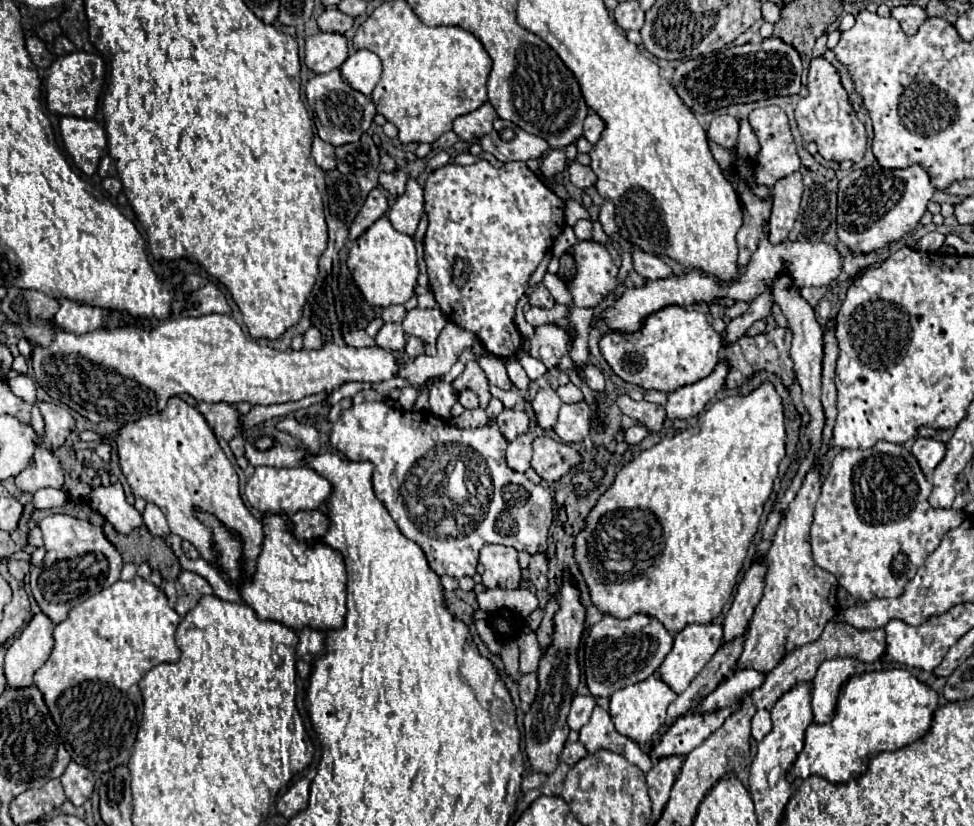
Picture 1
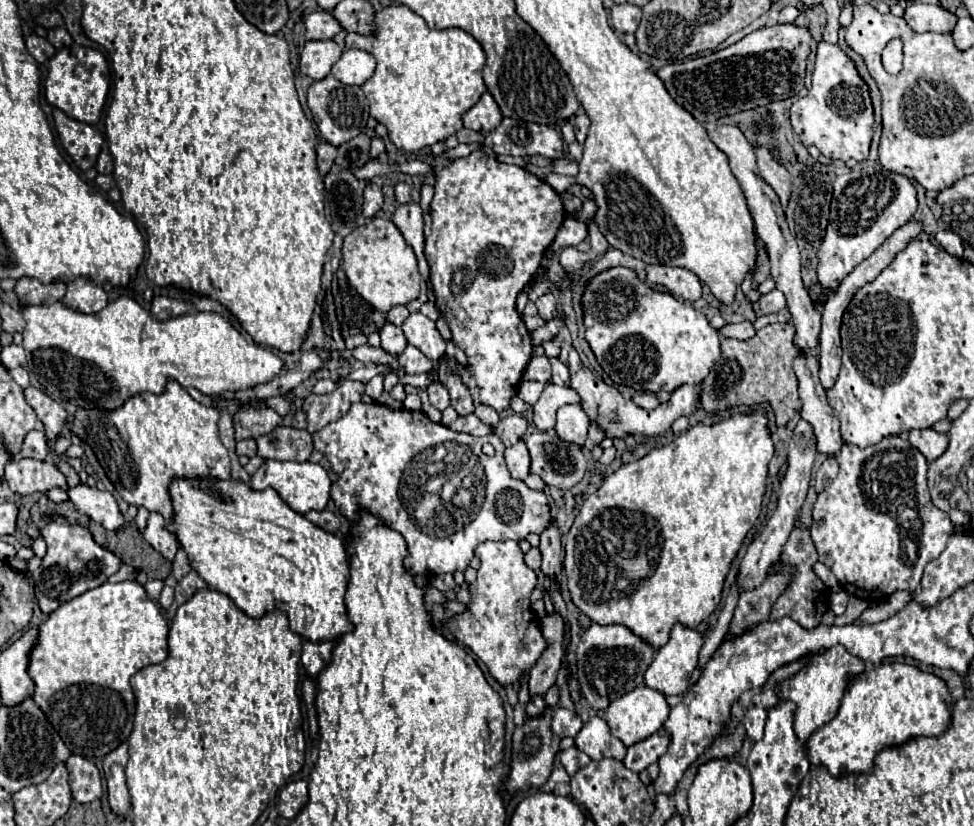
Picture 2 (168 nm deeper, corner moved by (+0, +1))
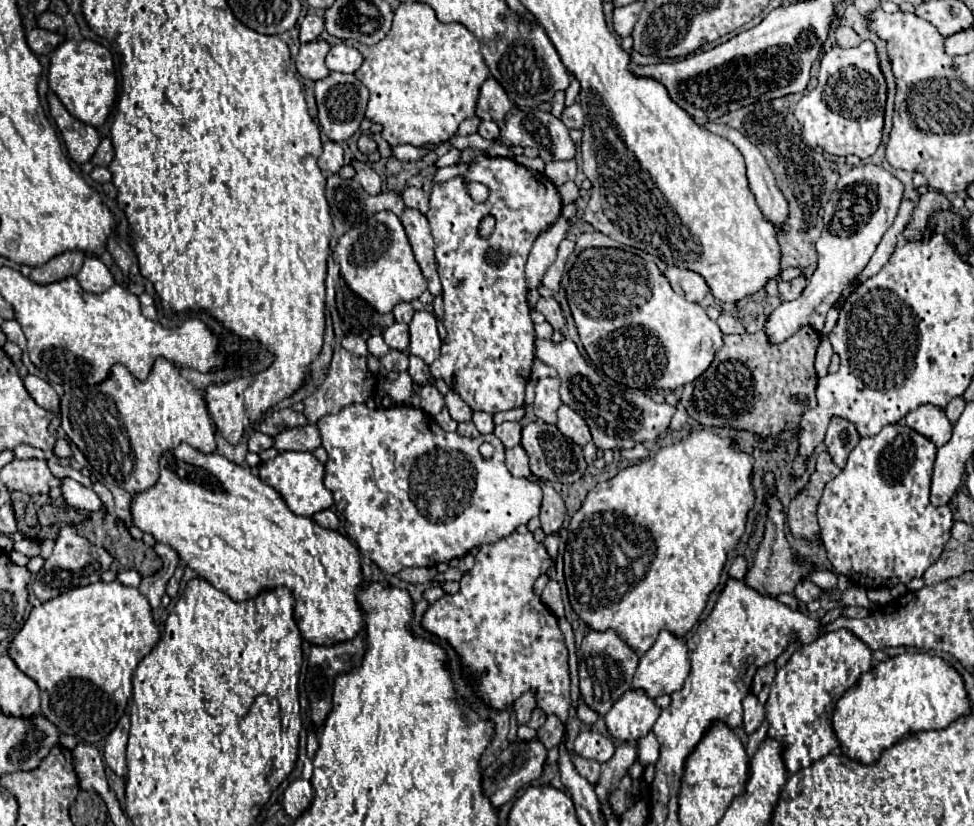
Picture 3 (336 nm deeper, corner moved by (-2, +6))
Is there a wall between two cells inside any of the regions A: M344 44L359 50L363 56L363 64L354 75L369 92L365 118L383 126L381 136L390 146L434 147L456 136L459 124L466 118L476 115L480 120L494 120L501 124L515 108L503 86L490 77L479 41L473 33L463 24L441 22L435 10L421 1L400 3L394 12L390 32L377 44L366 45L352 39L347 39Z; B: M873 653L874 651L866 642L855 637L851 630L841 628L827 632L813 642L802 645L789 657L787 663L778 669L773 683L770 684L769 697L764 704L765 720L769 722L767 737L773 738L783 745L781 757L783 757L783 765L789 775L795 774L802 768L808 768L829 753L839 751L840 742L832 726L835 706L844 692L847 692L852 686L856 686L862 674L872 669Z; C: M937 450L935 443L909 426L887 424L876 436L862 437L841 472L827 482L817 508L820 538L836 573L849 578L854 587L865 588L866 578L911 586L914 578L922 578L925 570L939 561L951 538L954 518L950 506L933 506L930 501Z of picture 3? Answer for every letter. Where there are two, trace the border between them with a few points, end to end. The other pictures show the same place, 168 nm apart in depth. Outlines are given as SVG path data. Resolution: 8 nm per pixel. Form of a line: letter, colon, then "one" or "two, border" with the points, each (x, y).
A: two, border (490, 77), (480, 86), (475, 114)
B: one
C: one

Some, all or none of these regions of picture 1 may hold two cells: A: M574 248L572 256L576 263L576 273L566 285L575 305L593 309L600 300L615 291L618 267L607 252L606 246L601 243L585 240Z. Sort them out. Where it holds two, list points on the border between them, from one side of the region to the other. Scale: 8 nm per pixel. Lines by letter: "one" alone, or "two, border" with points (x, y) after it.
A: one

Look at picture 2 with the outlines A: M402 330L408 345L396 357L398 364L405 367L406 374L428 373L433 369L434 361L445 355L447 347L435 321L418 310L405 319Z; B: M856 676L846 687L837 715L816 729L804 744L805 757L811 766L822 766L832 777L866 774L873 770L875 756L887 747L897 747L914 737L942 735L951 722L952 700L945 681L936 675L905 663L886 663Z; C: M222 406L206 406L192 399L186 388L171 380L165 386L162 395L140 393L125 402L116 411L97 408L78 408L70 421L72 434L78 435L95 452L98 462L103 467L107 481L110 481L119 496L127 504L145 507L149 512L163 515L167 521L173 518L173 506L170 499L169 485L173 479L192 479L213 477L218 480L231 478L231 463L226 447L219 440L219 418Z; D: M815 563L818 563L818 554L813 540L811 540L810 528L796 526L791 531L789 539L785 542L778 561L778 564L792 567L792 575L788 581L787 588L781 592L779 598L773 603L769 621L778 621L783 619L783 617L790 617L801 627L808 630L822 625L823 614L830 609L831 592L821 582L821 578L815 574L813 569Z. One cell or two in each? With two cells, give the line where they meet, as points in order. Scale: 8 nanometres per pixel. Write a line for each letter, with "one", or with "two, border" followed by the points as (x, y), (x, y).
A: two, border (408, 344), (419, 348), (433, 362)
B: one
C: one
D: one

